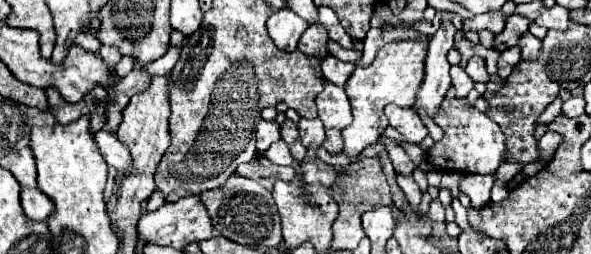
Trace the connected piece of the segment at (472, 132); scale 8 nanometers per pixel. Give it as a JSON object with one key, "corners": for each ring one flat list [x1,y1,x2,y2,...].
{"corners":[[445,98,435,114,435,124,441,126,443,138,427,152,427,160,437,170,461,174,495,174,497,166,505,160,505,136,501,128,465,98]]}

